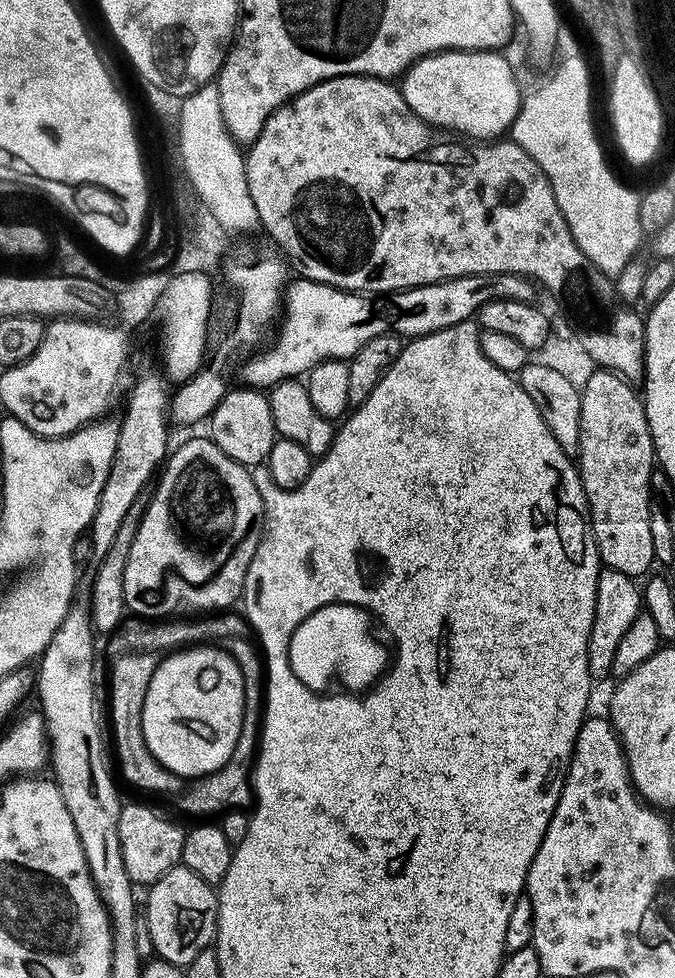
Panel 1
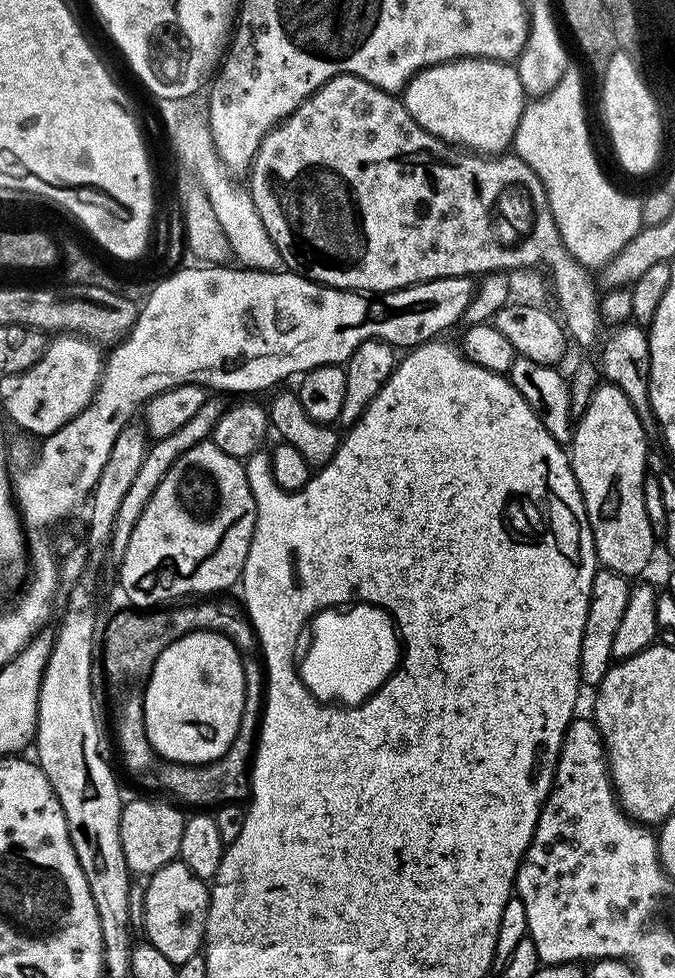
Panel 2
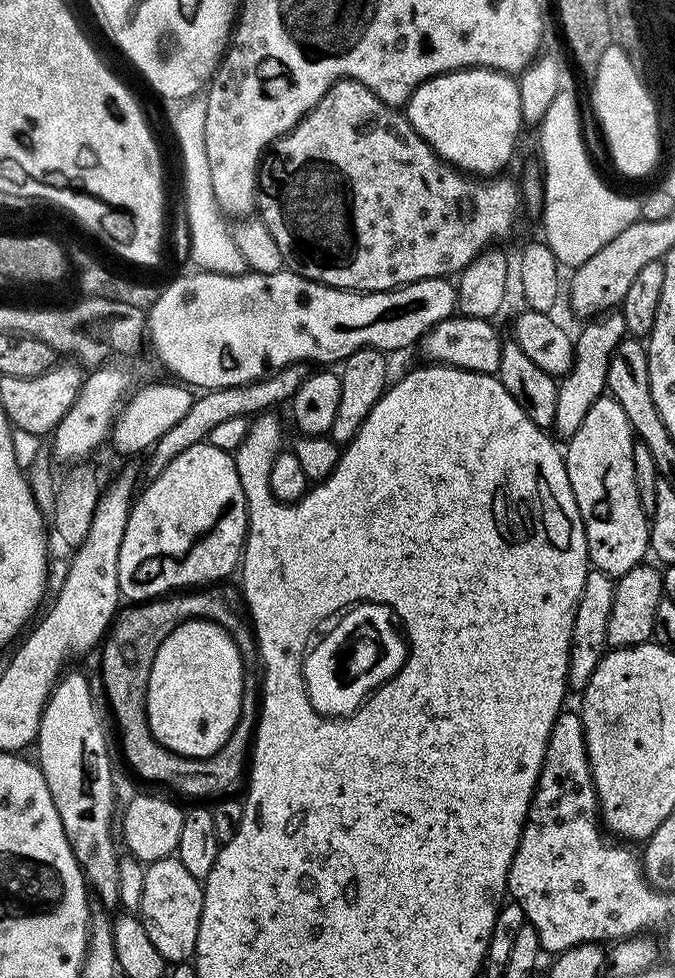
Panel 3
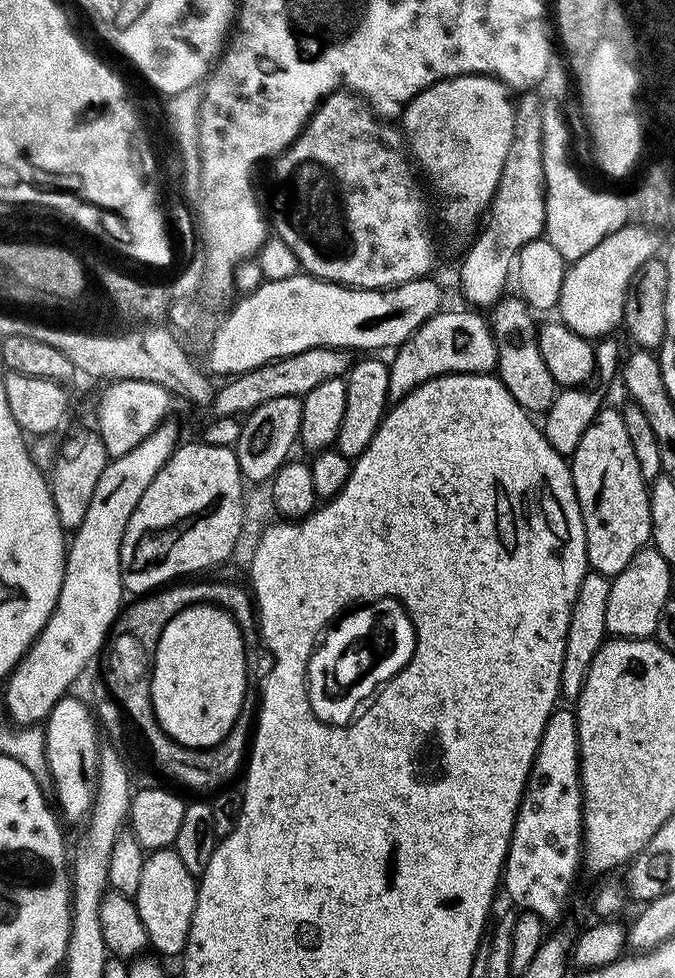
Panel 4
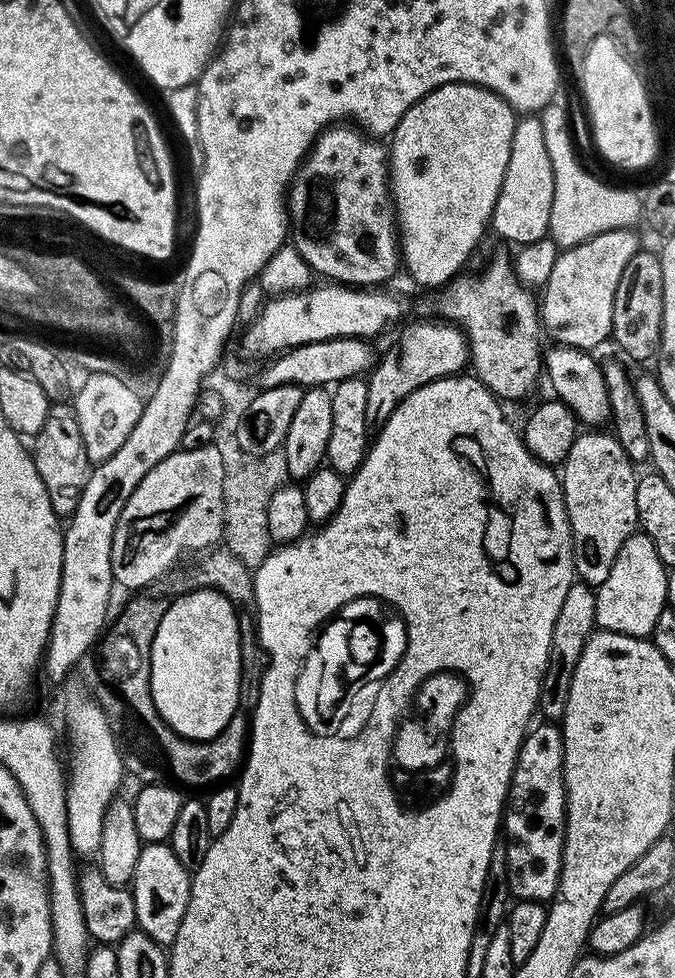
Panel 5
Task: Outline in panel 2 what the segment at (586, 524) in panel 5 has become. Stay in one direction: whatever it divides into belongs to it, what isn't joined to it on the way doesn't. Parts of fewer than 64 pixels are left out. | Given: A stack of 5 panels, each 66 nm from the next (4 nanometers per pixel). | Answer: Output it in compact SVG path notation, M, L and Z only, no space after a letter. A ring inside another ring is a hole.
M607 382L597 383L594 394L584 412L579 413L574 424L570 459L574 478L580 487L580 493L586 506L590 530L596 547L596 559L601 565L614 570L625 578L633 578L652 560L652 547L658 540L652 531L650 518L646 514L644 501L644 478L648 468L648 436L644 433L645 421L638 418L630 398L618 390L618 386Z

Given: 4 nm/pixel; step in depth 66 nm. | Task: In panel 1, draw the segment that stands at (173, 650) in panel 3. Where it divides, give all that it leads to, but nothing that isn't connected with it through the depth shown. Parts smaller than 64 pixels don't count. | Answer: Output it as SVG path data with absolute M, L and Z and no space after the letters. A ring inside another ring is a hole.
M220 646L181 647L167 653L150 678L142 706L145 745L156 763L176 776L208 776L234 754L243 712L243 674L231 654Z

